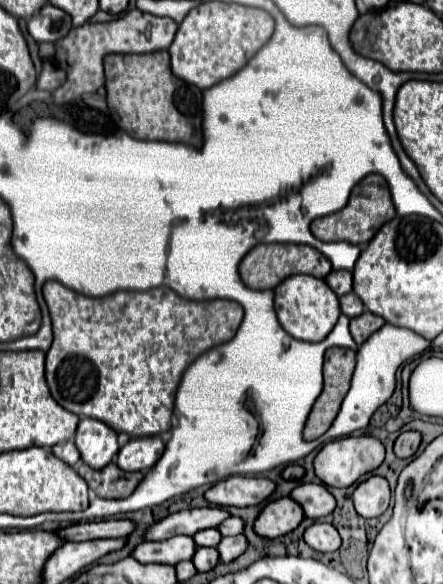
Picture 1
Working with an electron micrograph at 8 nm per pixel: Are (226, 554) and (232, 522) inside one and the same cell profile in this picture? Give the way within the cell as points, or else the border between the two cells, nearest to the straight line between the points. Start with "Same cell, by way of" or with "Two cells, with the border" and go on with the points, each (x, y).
Two cells, with the border (222, 537), (242, 534)

